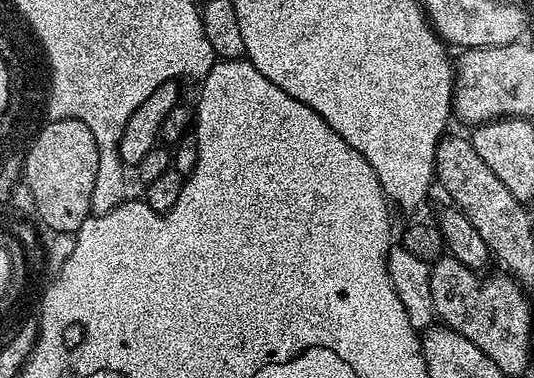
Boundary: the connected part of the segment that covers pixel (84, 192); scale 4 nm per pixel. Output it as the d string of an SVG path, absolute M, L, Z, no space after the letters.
M58 121L36 142L27 165L28 186L36 200L35 214L55 234L74 234L90 218L93 180L97 180L97 160L91 134L78 121Z

